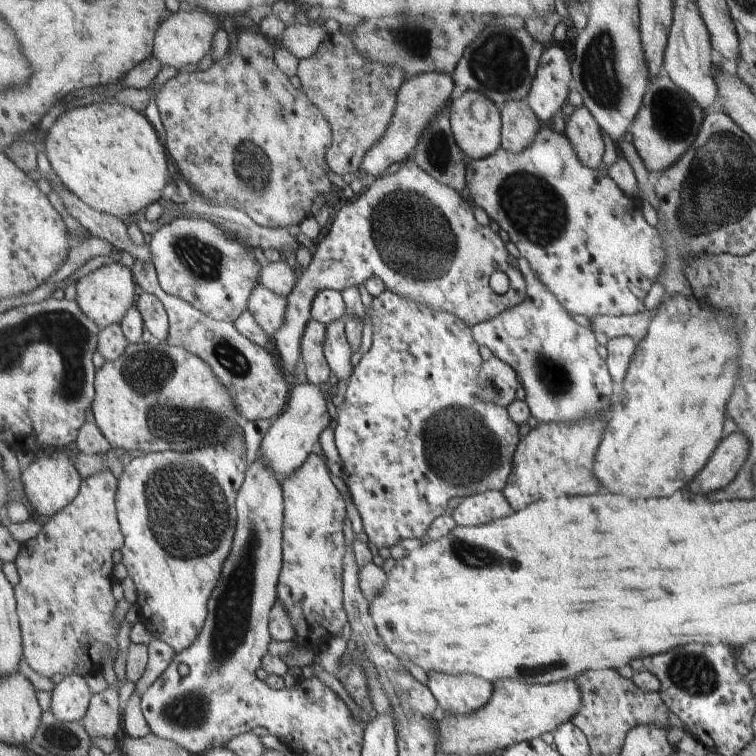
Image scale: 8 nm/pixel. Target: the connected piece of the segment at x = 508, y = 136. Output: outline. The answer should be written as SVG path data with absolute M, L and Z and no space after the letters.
M511 100L502 111L502 147L509 152L527 150L543 126L527 100Z

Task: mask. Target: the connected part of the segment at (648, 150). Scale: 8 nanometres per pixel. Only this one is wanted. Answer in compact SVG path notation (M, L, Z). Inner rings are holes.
M663 71L650 83L647 94L643 99L643 106L632 124L631 133L634 143L642 156L649 172L664 172L683 155L698 140L706 118L703 108L693 100L669 74Z

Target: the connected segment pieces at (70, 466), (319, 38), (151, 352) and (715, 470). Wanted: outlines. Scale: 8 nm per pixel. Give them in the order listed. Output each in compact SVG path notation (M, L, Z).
M67 450L53 457L46 451L46 455L32 460L31 468L27 468L27 472L23 474L23 488L27 492L28 508L31 512L52 517L79 496L84 478L79 474L79 469L75 468L73 453L74 450Z
M309 21L306 24L296 23L285 29L283 38L279 40L278 46L290 50L297 58L309 58L328 35L323 24Z
M154 341L130 344L123 356L106 361L99 368L94 385L96 397L92 412L103 436L110 440L112 449L123 448L129 452L143 450L144 453L167 450L191 452L215 444L225 444L227 438L235 434L235 428L243 428L246 421L239 416L233 396L215 376L213 368L205 360L180 346Z
M739 430L732 432L719 443L707 466L689 484L689 490L692 494L710 494L729 486L749 454L746 434Z

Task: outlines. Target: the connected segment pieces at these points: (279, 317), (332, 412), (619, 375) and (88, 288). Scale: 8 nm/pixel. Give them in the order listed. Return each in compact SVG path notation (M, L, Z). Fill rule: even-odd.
M259 284L255 287L254 294L250 296L247 311L251 312L257 324L260 324L270 337L273 337L275 332L285 324L287 306L289 306L287 298Z
M311 319L307 325L306 334L302 340L302 358L305 364L306 378L309 383L318 385L324 391L325 402L327 402L327 412L334 422L339 414L333 405L326 387L329 383L330 364L325 354L326 334L328 325Z
M629 336L610 339L607 344L608 356L606 358L612 379L615 382L623 382L637 350L638 343Z
M117 261L76 279L76 301L79 308L101 328L113 324L121 325L127 311L133 304L137 304L140 293L132 269L129 270Z

